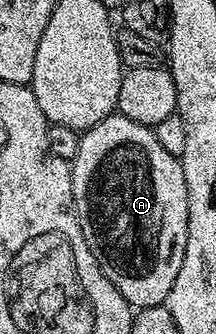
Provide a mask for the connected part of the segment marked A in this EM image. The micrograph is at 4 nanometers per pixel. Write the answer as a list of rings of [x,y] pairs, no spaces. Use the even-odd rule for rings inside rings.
[[[121,114],[105,116],[100,122],[96,122],[96,126],[85,129],[81,133],[81,137],[80,150],[76,150],[76,158],[70,166],[74,213],[78,216],[80,230],[88,242],[100,270],[104,270],[104,274],[112,282],[112,286],[116,286],[116,290],[120,290],[120,294],[130,304],[131,309],[151,308],[157,304],[165,305],[172,290],[172,282],[176,282],[176,274],[180,274],[180,262],[184,262],[184,250],[188,242],[188,182],[184,182],[181,159],[168,154],[168,150],[164,150],[164,146],[160,146],[160,142],[156,142],[156,134],[151,125],[132,122],[132,118]]]

